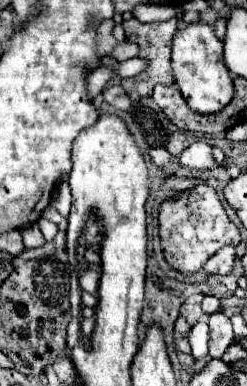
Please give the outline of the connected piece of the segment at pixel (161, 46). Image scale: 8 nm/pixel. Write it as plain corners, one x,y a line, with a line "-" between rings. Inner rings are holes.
137,19
123,21
125,35
131,43
141,47
139,57
147,57
151,61
149,69
137,75
133,81
147,81
151,85
163,83
173,85
173,69
171,69
171,43
177,33
177,19
169,19
163,23
141,23

